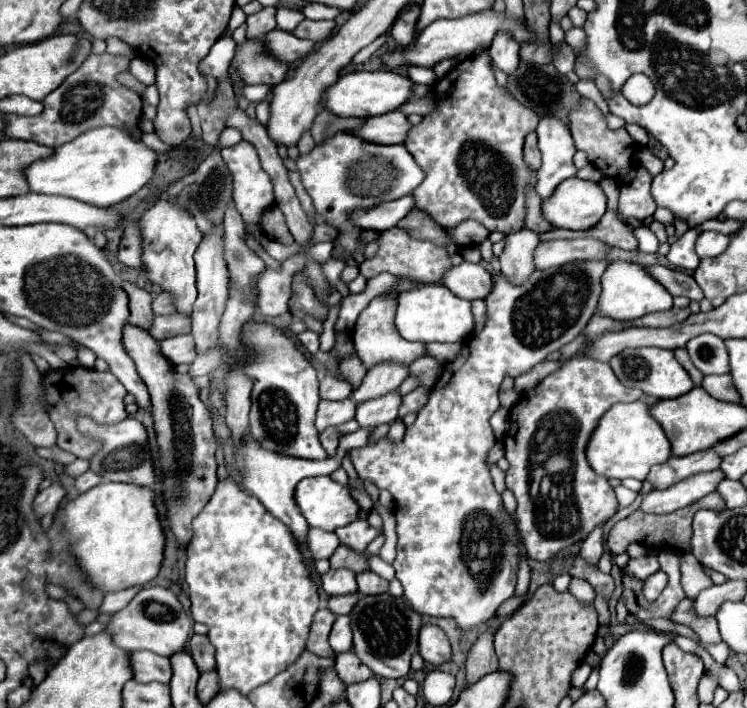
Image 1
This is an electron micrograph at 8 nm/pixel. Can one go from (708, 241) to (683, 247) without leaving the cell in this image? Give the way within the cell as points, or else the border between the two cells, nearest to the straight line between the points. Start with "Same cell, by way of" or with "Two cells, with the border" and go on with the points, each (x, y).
Two cells, with the border (701, 232), (695, 243), (696, 254), (698, 254), (698, 256), (701, 259)

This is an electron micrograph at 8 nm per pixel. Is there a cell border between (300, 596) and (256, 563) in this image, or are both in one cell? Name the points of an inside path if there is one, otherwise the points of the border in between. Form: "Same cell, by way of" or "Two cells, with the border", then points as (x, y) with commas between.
Same cell, by way of (297, 582), (287, 584)

